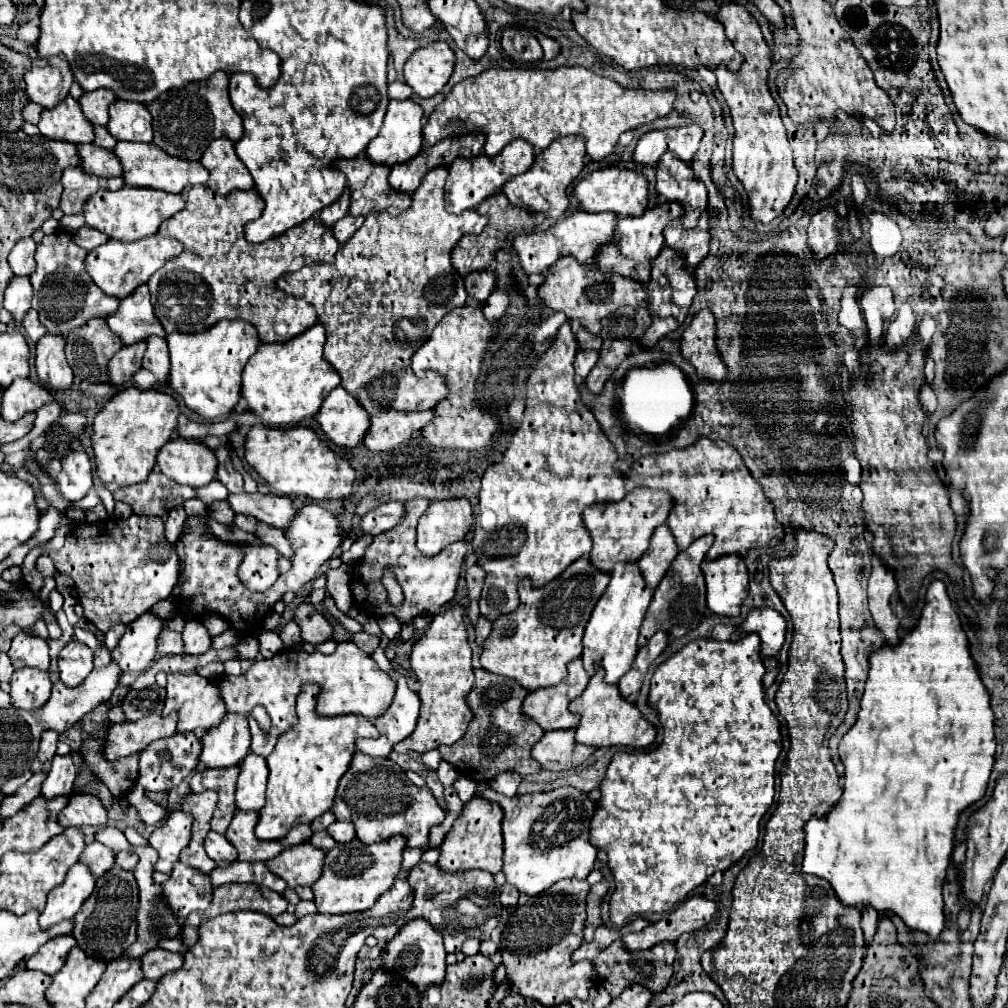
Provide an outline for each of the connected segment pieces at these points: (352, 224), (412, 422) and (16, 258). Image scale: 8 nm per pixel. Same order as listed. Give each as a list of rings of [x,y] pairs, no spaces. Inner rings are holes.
[[[347,214],[345,218],[341,218],[341,220],[333,226],[333,234],[335,234],[335,238],[343,244],[343,242],[347,242],[347,240],[359,230],[361,224],[363,224],[363,218],[351,218],[351,214]]]
[[[387,410],[371,416],[371,428],[363,440],[369,450],[389,450],[409,440],[413,432],[421,430],[433,420],[433,410],[423,412],[397,412]]]
[[[23,238],[13,246],[9,254],[9,266],[13,274],[29,276],[35,270],[35,250],[37,242],[33,238]]]

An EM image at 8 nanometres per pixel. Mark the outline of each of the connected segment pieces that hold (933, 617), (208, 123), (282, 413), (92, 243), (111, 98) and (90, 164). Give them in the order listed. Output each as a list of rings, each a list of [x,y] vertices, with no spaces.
[[[933,580],[929,584],[927,590],[927,604],[921,612],[919,624],[907,632],[907,636],[895,646],[883,646],[877,652],[873,652],[871,656],[871,670],[869,670],[869,678],[865,684],[865,692],[861,698],[861,710],[857,716],[855,726],[841,738],[839,742],[839,758],[845,766],[845,784],[843,784],[843,796],[841,800],[829,810],[827,816],[823,818],[811,818],[805,824],[805,852],[803,852],[803,864],[801,870],[805,874],[813,874],[819,876],[823,880],[827,880],[833,890],[835,896],[845,904],[845,906],[859,906],[859,908],[875,908],[879,918],[887,916],[889,912],[893,912],[895,916],[899,916],[907,928],[915,930],[915,932],[925,932],[931,938],[937,938],[943,928],[945,928],[945,914],[943,914],[943,896],[941,896],[941,886],[945,882],[947,876],[947,866],[951,862],[951,852],[955,846],[955,832],[957,832],[957,824],[959,824],[959,814],[975,804],[977,800],[981,800],[985,796],[987,790],[987,782],[989,782],[989,774],[995,762],[995,726],[993,726],[993,710],[989,704],[989,692],[983,686],[979,674],[977,674],[977,666],[969,654],[969,644],[967,644],[967,636],[961,628],[959,616],[951,604],[951,598],[947,594],[947,588],[941,580]]]
[[[217,70],[211,78],[203,82],[187,84],[179,90],[167,90],[151,102],[149,112],[153,116],[153,130],[155,130],[155,144],[163,148],[167,154],[185,158],[185,160],[199,160],[203,150],[215,138],[231,138],[237,142],[243,136],[243,126],[239,114],[233,110],[229,102],[229,74]]]
[[[319,322],[287,342],[261,344],[257,354],[249,358],[243,372],[243,398],[249,402],[249,410],[261,416],[263,424],[287,426],[315,416],[327,394],[341,384],[335,368],[323,358],[323,346],[325,328]]]
[[[83,226],[83,228],[73,236],[73,240],[75,240],[81,248],[85,248],[85,250],[93,250],[93,248],[105,244],[109,238],[107,238],[107,234],[99,232],[99,230],[95,230],[95,228]]]
[[[99,88],[99,90],[93,90],[93,92],[85,92],[79,100],[81,104],[81,110],[85,114],[85,118],[95,124],[95,126],[105,126],[107,120],[109,120],[109,106],[115,102],[115,92],[113,90],[107,90],[107,88]]]
[[[83,144],[79,146],[79,154],[81,154],[81,168],[87,174],[95,174],[95,176],[121,176],[123,168],[119,166],[119,160],[115,158],[115,154],[111,150],[103,150],[99,146],[91,144]]]

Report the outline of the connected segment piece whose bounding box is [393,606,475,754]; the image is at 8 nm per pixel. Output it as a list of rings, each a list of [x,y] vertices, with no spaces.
[[[453,606],[447,612],[437,614],[433,618],[433,622],[425,630],[425,634],[413,646],[411,670],[417,676],[417,680],[421,682],[421,690],[419,690],[421,716],[419,716],[415,732],[411,736],[407,736],[405,740],[401,740],[399,744],[395,744],[393,750],[401,752],[401,754],[405,754],[407,750],[415,750],[415,752],[423,754],[423,752],[435,750],[441,744],[455,744],[459,738],[463,738],[463,734],[467,732],[467,726],[473,718],[473,712],[467,706],[467,694],[473,690],[473,684],[475,684],[473,666],[471,666],[471,646],[467,642],[467,628],[463,622],[463,606]]]

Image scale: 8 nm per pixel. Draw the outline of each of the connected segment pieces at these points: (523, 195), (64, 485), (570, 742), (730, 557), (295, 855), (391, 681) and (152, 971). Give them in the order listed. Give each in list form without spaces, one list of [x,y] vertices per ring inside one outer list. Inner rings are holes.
[[[575,136],[557,138],[555,142],[551,142],[551,146],[547,146],[547,150],[541,150],[537,154],[535,164],[525,174],[511,178],[511,182],[503,186],[503,194],[509,198],[513,206],[527,208],[531,212],[543,214],[545,218],[557,220],[569,206],[567,188],[581,174],[585,164],[587,164],[587,152],[583,138],[575,138]]]
[[[69,452],[65,460],[49,458],[47,474],[57,482],[59,490],[67,500],[81,500],[93,486],[91,460],[85,452]]]
[[[555,730],[555,732],[545,732],[545,736],[533,746],[533,758],[551,772],[559,770],[571,770],[579,764],[583,764],[595,748],[591,746],[579,746],[575,742],[575,730]]]
[[[727,554],[727,558],[715,558],[715,562],[703,562],[703,574],[707,580],[707,606],[719,616],[739,616],[741,604],[749,594],[749,574],[739,554]]]
[[[305,842],[303,846],[283,850],[283,854],[267,860],[265,864],[273,874],[283,878],[289,888],[313,886],[323,870],[323,854],[325,850]]]
[[[341,642],[333,654],[305,654],[297,650],[283,650],[275,654],[271,660],[255,660],[247,674],[241,676],[221,676],[219,680],[221,696],[227,706],[227,712],[243,714],[249,720],[251,728],[251,750],[259,756],[269,756],[277,744],[277,738],[295,726],[297,714],[295,714],[295,698],[305,682],[317,682],[321,686],[321,694],[317,698],[317,714],[319,716],[339,716],[339,714],[361,714],[369,720],[375,720],[387,706],[391,704],[395,696],[395,678],[391,678],[387,672],[383,672],[375,660],[365,654],[361,648],[357,648],[353,642]],[[261,704],[267,708],[271,716],[271,728],[263,732],[255,718],[251,716],[251,710]]]
[[[151,950],[141,958],[141,968],[145,978],[149,980],[157,980],[159,976],[167,974],[167,972],[175,972],[179,970],[179,966],[183,966],[183,954],[177,952],[169,952],[169,950]]]

